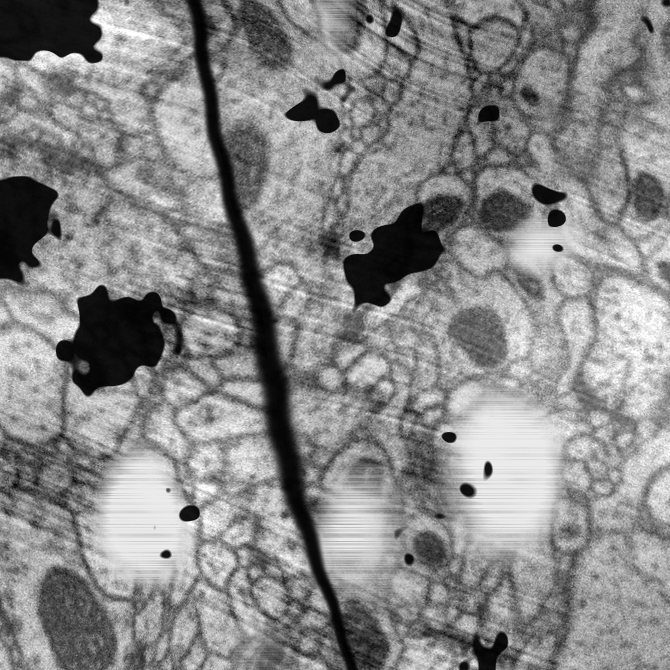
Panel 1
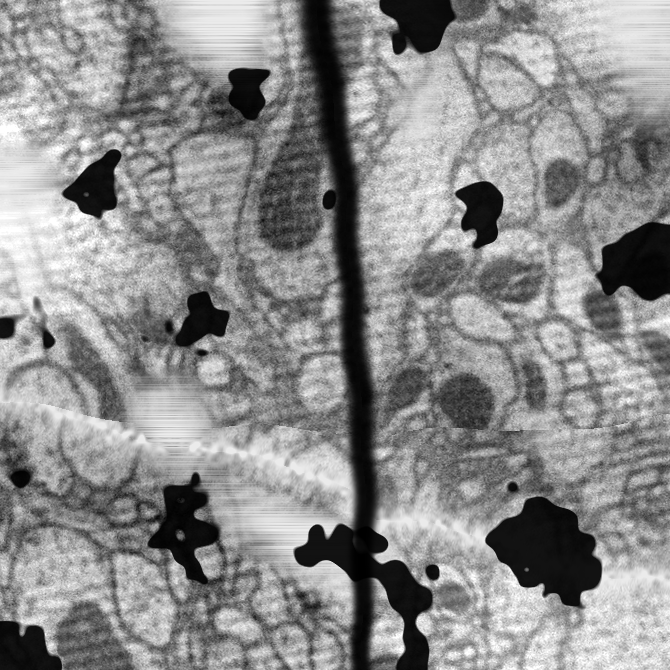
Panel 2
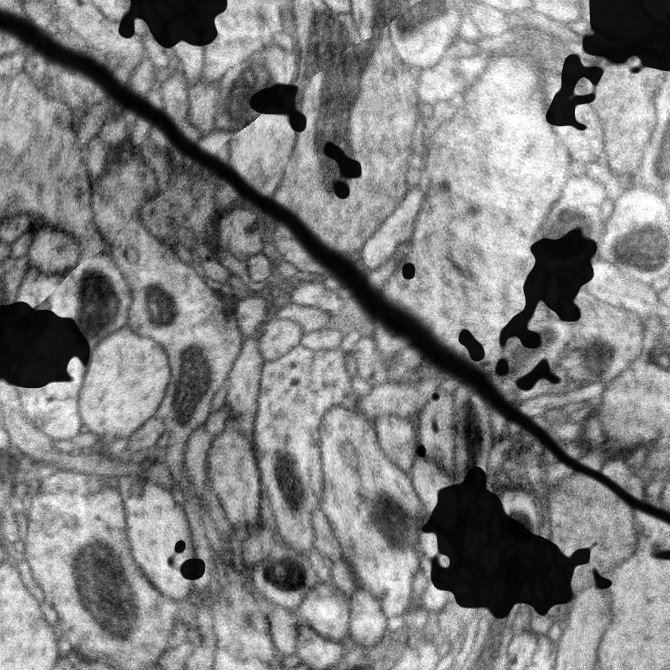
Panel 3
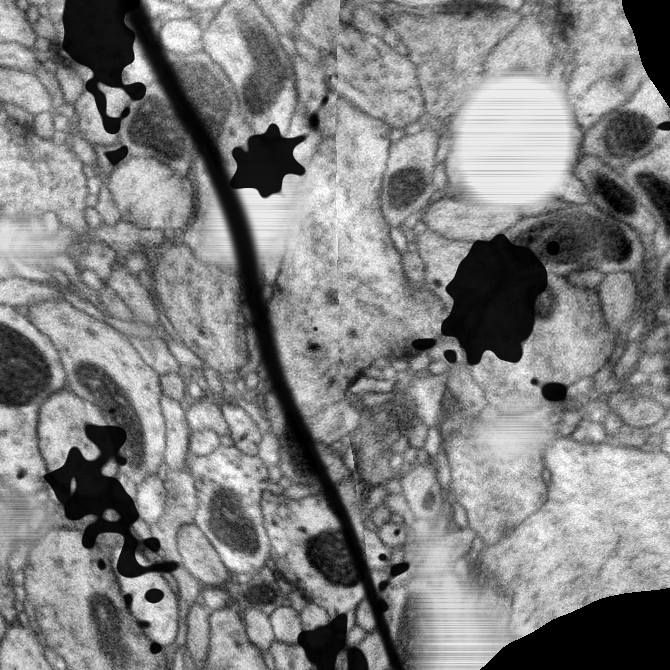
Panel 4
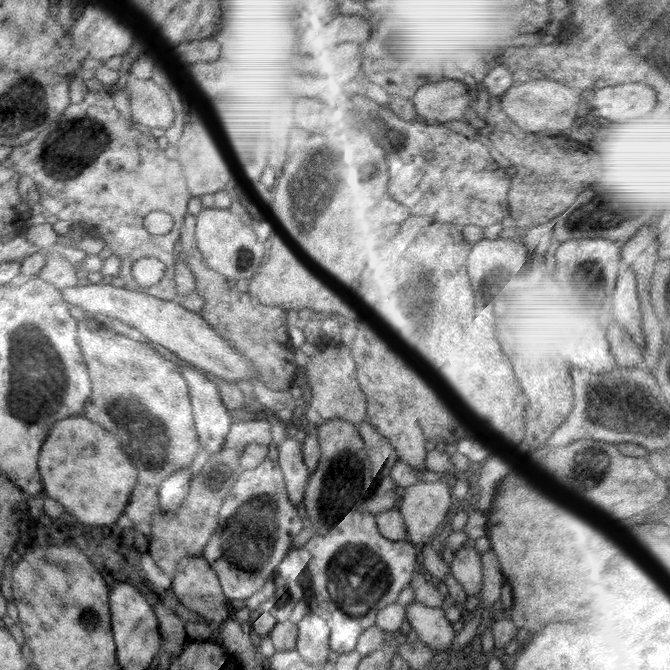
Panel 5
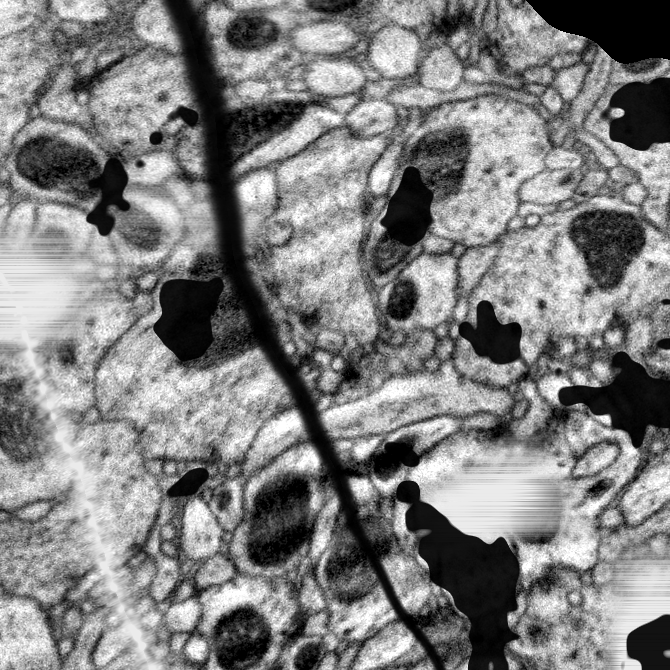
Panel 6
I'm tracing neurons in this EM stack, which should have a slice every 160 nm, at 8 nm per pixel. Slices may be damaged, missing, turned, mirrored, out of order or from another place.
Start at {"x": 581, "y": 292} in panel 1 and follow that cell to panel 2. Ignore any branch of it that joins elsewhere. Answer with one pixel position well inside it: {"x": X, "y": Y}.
{"x": 559, "y": 340}

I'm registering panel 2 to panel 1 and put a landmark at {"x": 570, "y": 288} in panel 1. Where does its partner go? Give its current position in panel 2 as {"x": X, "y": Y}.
{"x": 564, "y": 362}

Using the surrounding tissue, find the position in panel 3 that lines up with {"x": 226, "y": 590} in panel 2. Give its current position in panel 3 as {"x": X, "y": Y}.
{"x": 257, "y": 535}

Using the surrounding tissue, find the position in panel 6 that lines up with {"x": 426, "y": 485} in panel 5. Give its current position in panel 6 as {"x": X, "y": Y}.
{"x": 207, "y": 522}

